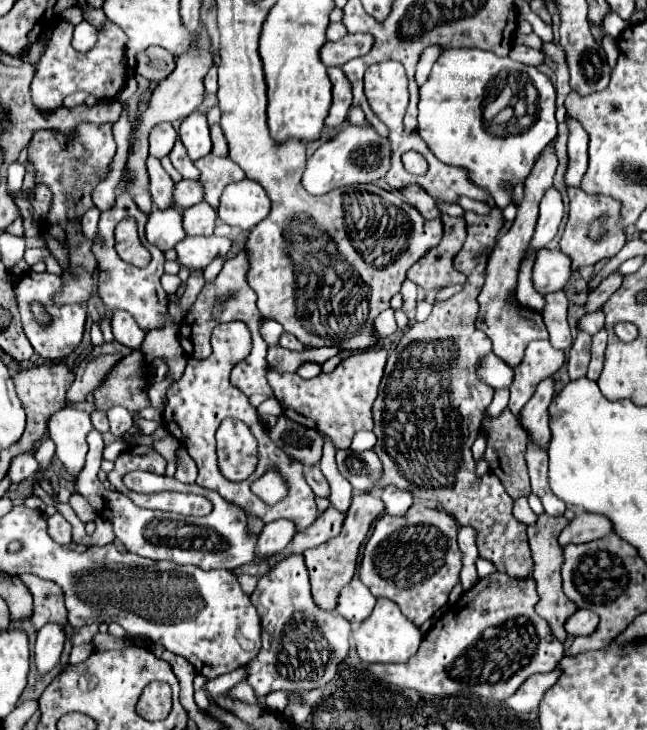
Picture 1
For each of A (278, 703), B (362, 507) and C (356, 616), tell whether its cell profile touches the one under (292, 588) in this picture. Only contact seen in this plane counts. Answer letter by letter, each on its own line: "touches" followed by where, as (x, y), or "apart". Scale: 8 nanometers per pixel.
A: touches (275, 690)
B: touches (310, 588)
C: touches (344, 617)

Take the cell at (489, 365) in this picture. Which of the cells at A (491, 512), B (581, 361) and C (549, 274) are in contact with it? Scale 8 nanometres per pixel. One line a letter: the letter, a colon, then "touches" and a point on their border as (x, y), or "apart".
A: touches (480, 375)
B: apart
C: apart

